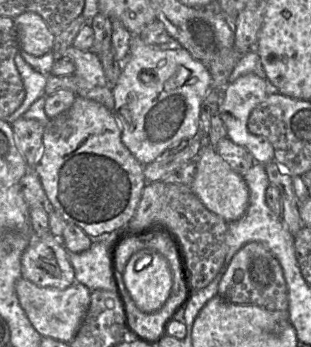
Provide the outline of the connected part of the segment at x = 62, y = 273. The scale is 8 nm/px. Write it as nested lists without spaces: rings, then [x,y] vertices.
[[[52,235],[34,238],[21,258],[22,277],[39,287],[66,289],[76,282],[69,252]]]

